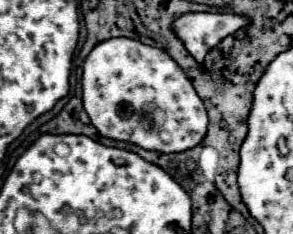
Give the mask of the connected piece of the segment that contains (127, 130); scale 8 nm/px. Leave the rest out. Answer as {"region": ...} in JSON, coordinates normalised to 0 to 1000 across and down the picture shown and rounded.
{"region":[[[379,162],[331,188],[283,265],[283,453],[345,581],[468,615],[536,650],[631,650],[672,624],[706,564],[706,479],[625,291],[549,205],[495,197],[447,162]]]}

